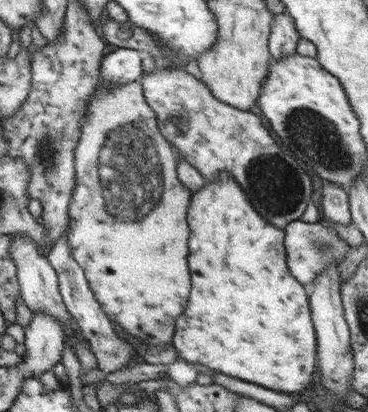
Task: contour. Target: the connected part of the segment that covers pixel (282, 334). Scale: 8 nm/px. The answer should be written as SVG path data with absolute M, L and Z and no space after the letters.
M220 172L218 174L218 178L214 180L214 182L210 182L210 180L205 180L204 188L200 188L198 192L192 191L192 214L187 214L187 218L192 218L192 278L196 278L196 286L192 286L192 306L188 306L188 314L184 314L184 318L180 318L180 326L176 326L176 344L175 350L177 356L180 359L184 359L192 364L200 364L202 366L207 366L208 368L212 368L216 373L224 374L226 376L230 376L232 378L237 378L240 381L251 383L252 385L257 385L269 390L274 390L280 393L286 393L288 395L304 392L304 390L308 390L308 386L310 386L310 382L312 382L312 375L316 371L316 332L310 320L310 306L308 306L309 298L308 291L309 288L304 286L292 273L290 273L290 269L288 269L288 264L286 264L286 252L284 252L284 232L282 230L278 230L278 228L274 228L272 224L268 224L260 214L258 214L257 209L251 204L251 200L248 199L247 192L244 191L244 188L240 186L238 182L228 172Z

